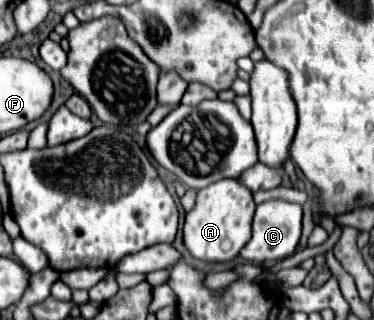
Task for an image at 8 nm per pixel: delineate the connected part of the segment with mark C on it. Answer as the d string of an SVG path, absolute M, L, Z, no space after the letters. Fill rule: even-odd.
M270 200L270 202L258 204L254 222L252 222L252 238L240 250L240 256L252 264L264 264L270 260L292 256L296 252L300 232L302 232L302 206L300 204L292 204L284 200Z

